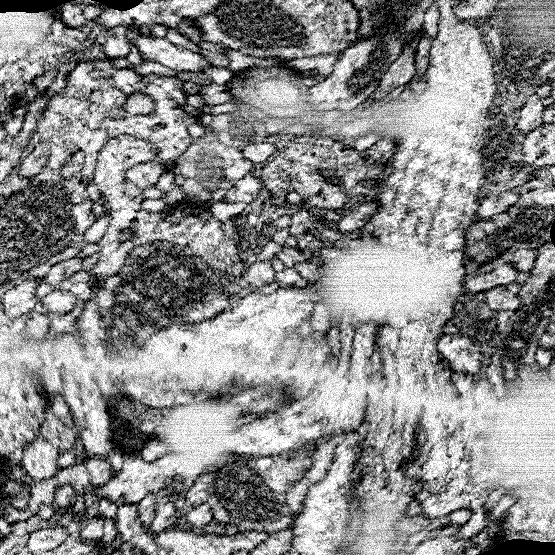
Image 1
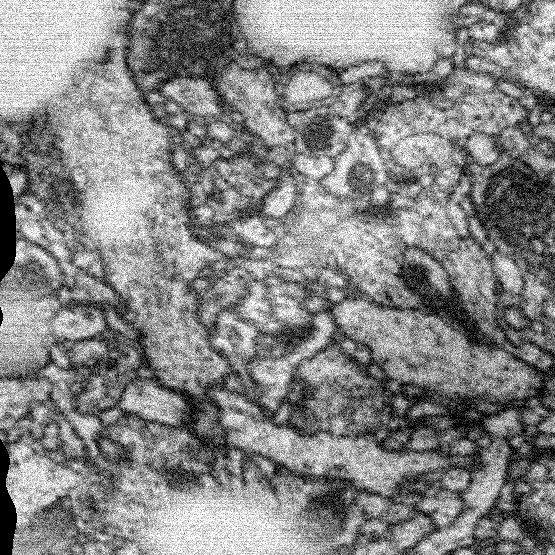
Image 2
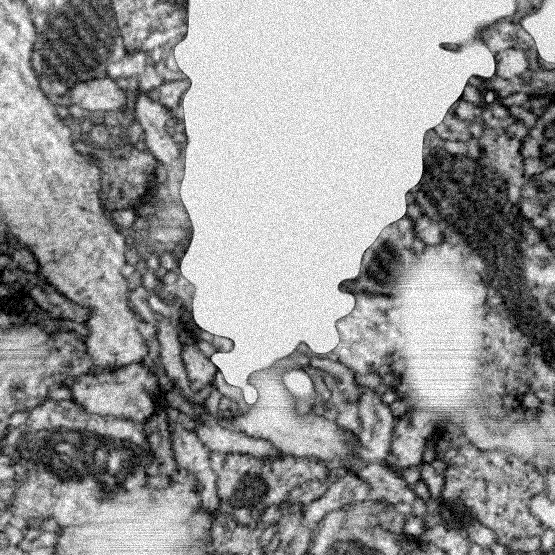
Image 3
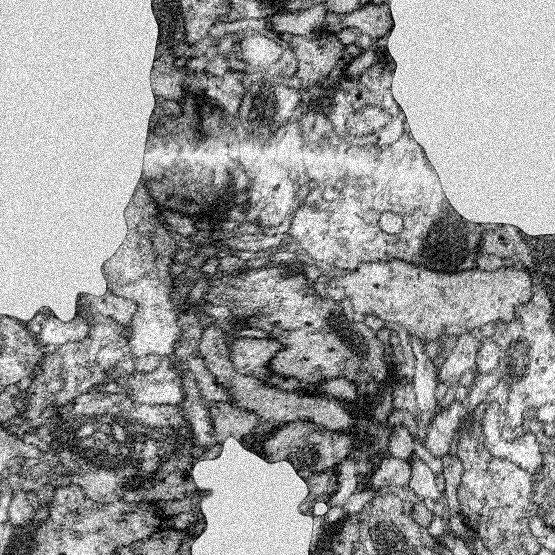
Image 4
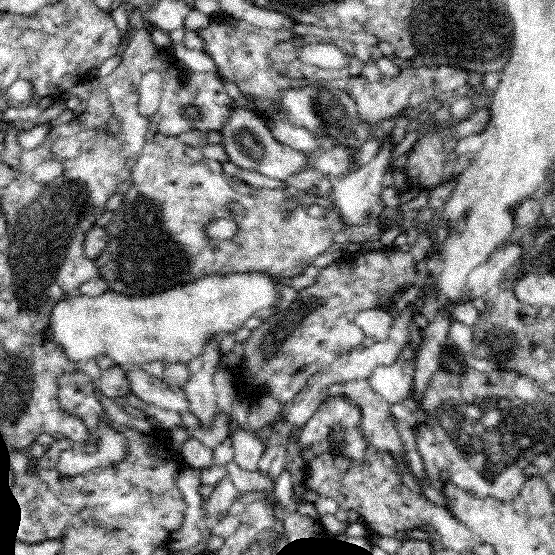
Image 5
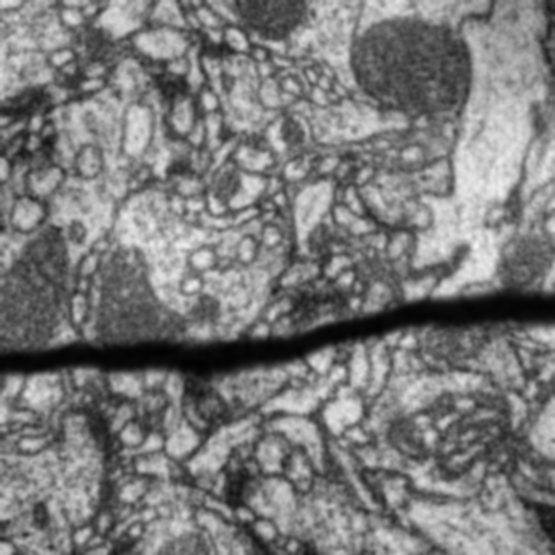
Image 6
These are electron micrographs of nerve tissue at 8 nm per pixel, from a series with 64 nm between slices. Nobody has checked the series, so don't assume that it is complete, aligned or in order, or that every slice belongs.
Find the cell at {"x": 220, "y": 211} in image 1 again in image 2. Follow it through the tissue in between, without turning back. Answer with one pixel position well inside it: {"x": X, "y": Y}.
{"x": 328, "y": 218}

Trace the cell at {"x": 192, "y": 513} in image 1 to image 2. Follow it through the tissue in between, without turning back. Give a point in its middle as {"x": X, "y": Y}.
{"x": 374, "y": 528}

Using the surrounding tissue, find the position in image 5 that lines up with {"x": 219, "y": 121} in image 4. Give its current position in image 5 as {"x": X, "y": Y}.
{"x": 380, "y": 122}

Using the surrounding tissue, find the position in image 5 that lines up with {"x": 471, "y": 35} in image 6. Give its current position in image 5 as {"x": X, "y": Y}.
{"x": 517, "y": 4}

